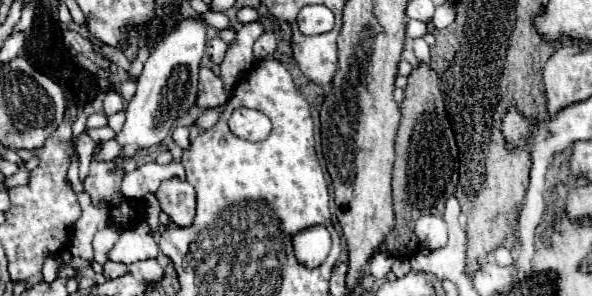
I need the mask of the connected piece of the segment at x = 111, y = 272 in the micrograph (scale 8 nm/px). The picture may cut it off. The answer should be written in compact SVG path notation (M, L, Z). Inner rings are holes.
M107 262L103 266L103 276L105 278L119 278L119 276L125 276L125 272L129 272L129 270L121 264L115 264L115 262Z

